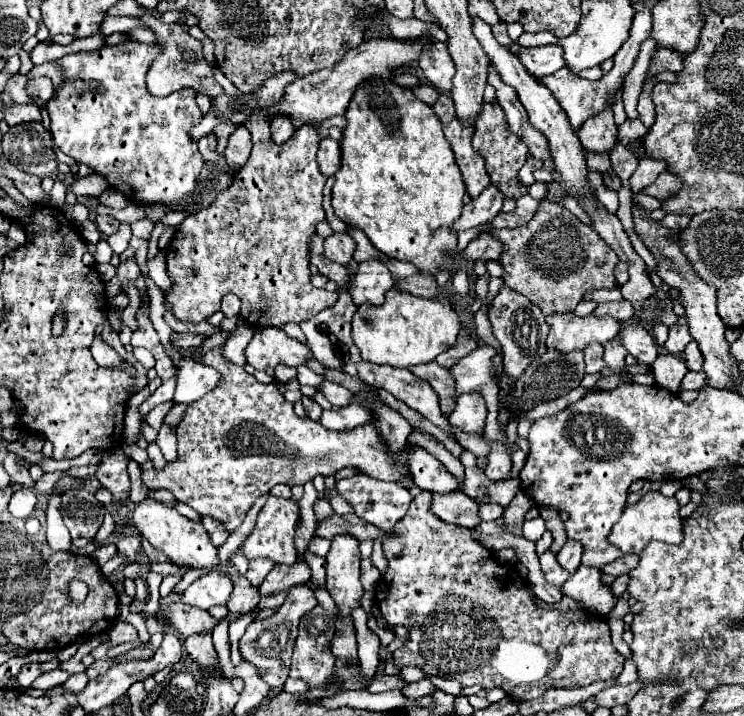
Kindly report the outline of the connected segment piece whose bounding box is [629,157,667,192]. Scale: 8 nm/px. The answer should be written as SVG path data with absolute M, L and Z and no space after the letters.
M642 159L631 176L629 182L633 192L640 192L645 186L652 184L658 176L667 170L667 164L662 160Z

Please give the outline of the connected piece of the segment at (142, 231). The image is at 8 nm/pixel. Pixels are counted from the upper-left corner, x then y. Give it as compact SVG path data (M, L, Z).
M145 218L145 220L139 220L139 222L131 224L131 230L133 230L133 236L149 238L149 234L153 232L153 222L149 222L147 218Z

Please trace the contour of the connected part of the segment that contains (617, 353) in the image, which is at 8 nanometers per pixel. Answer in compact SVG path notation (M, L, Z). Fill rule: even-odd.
M613 338L611 342L605 344L605 356L603 360L607 362L607 367L613 371L625 371L625 348L619 344L617 338Z

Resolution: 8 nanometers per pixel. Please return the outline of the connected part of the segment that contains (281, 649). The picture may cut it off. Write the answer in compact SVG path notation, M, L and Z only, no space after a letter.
M299 584L287 590L287 598L285 602L275 610L275 614L271 614L269 618L263 620L253 620L245 634L239 640L239 652L243 656L243 660L251 662L257 668L257 674L275 690L281 688L285 684L285 680L289 678L289 666L291 666L291 652L295 646L295 638L297 638L297 626L301 616L311 610L317 604L313 592L309 590L307 584Z

